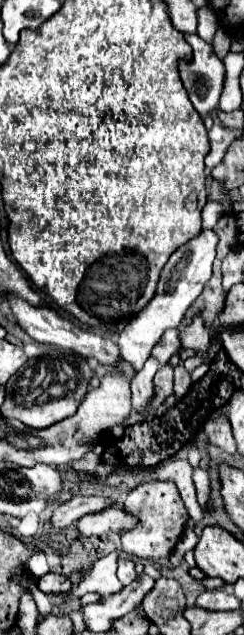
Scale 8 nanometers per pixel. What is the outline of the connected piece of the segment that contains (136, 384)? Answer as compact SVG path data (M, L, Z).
M149 357L143 365L143 369L133 377L131 381L131 393L133 393L133 411L143 415L147 403L153 399L153 377L159 369L159 361L155 357Z

